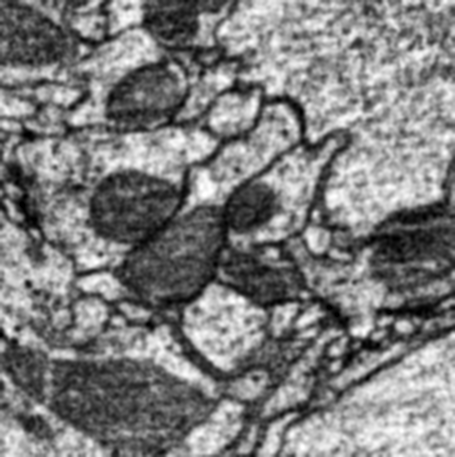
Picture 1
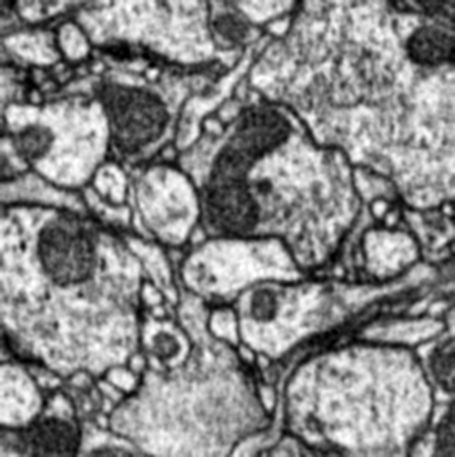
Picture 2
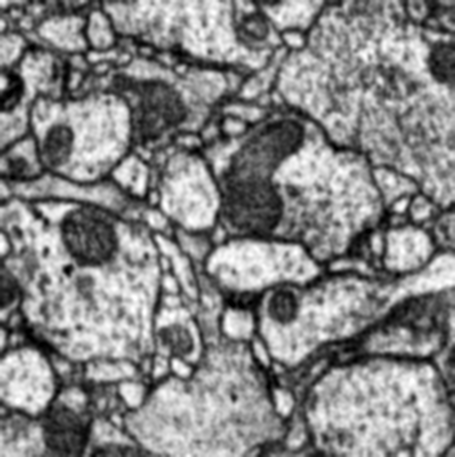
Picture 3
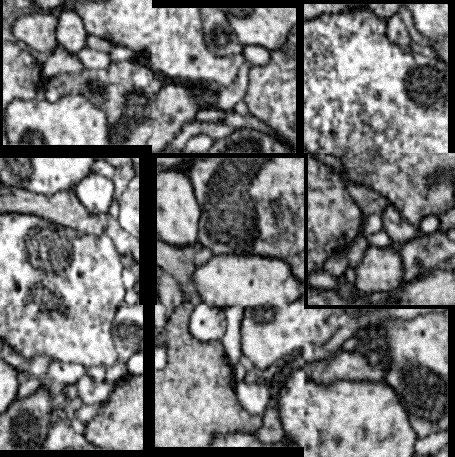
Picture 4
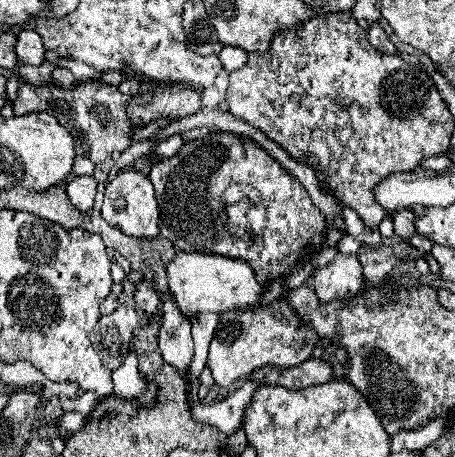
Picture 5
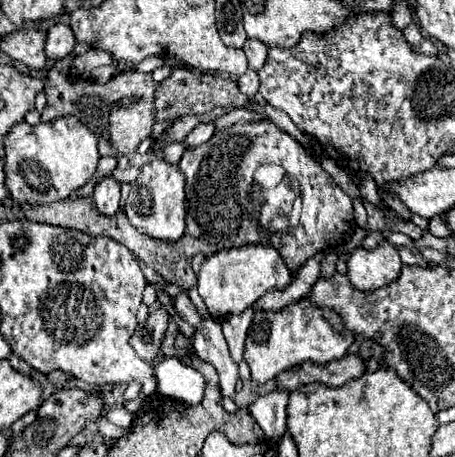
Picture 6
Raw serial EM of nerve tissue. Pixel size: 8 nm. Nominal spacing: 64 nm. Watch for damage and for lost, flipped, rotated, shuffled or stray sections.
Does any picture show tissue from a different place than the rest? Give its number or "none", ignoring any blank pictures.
1

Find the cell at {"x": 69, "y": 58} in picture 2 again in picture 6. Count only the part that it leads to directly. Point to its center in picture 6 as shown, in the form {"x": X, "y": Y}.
{"x": 60, "y": 44}

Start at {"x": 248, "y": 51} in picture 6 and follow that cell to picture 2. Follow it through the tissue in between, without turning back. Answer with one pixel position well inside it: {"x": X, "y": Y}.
{"x": 280, "y": 27}

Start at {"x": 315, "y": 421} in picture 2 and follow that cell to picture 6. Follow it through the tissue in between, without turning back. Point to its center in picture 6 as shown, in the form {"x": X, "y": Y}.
{"x": 365, "y": 441}

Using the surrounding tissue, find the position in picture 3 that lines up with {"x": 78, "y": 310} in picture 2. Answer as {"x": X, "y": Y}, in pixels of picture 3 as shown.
{"x": 97, "y": 293}

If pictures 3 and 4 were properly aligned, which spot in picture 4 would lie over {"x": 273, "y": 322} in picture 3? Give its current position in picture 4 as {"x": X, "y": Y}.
{"x": 250, "y": 321}

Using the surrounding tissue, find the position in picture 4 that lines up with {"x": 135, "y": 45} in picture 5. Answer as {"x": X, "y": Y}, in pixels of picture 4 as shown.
{"x": 157, "y": 43}

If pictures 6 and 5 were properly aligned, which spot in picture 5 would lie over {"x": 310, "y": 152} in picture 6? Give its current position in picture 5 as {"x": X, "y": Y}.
{"x": 281, "y": 164}

